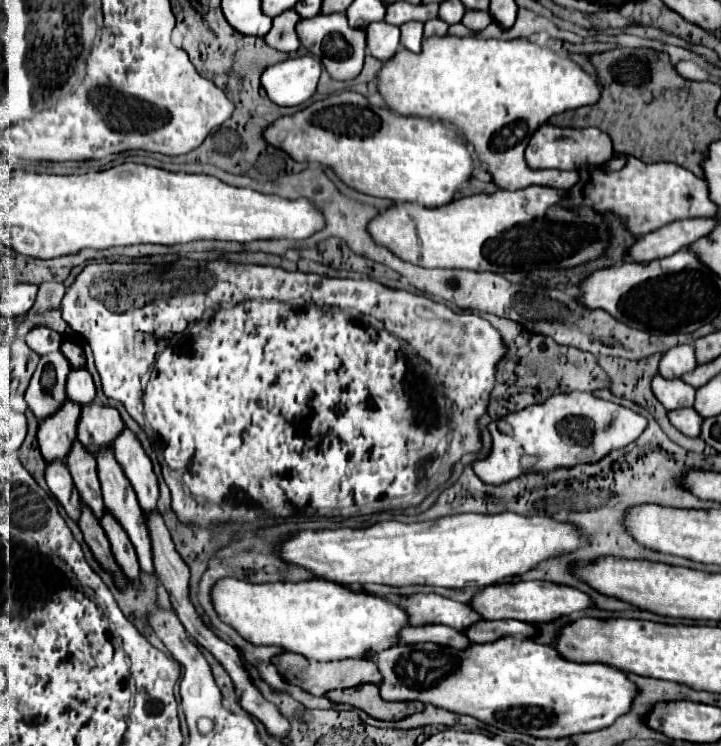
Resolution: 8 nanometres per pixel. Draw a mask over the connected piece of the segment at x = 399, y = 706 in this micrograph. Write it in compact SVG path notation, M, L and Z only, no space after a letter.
M360 684L354 688L326 692L326 698L334 704L348 704L358 710L364 710L376 720L402 720L410 714L422 712L422 702L386 702L378 694L378 686Z

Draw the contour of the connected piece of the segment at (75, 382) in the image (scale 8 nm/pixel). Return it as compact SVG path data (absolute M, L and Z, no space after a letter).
M76 368L68 374L68 398L78 404L90 404L96 398L92 376L86 368Z

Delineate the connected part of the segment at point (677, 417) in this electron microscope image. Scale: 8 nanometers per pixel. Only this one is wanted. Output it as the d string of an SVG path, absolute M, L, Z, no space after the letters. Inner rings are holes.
M680 408L680 410L672 410L668 412L668 420L674 428L678 428L682 434L686 436L700 436L700 424L702 424L702 416L694 410L694 408Z

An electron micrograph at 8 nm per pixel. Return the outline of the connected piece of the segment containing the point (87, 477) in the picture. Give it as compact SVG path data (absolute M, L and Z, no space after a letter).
M76 440L72 444L72 452L68 452L66 466L72 474L72 480L76 484L76 490L80 492L80 498L88 508L92 508L94 516L100 518L104 514L104 500L100 490L100 480L96 474L96 460L90 452L84 452L84 446Z

